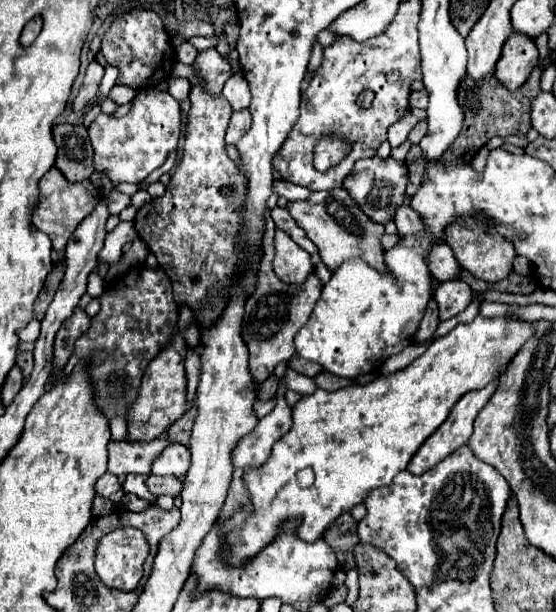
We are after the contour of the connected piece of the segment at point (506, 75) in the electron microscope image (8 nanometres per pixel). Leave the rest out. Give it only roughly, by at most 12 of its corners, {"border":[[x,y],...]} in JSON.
{"border":[[513,33],[493,75],[517,91],[537,67],[535,41]]}

